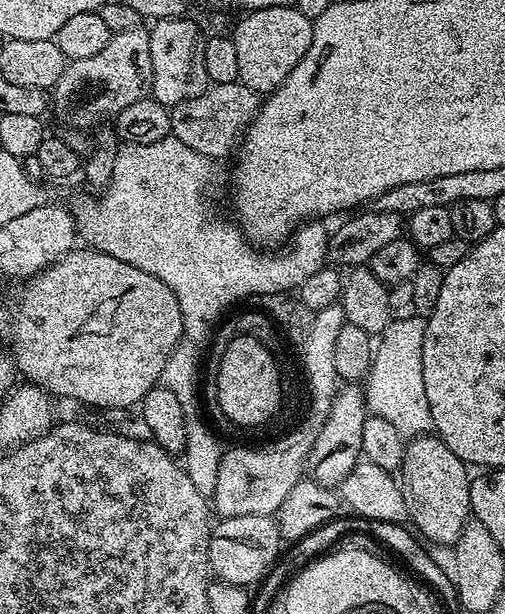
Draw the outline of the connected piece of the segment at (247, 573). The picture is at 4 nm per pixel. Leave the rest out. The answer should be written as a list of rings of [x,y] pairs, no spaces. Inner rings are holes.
[[[270,515],[232,517],[224,519],[221,524],[218,533],[213,534],[208,550],[211,574],[219,582],[233,583],[245,589],[259,584],[282,554],[282,536],[275,518]]]

